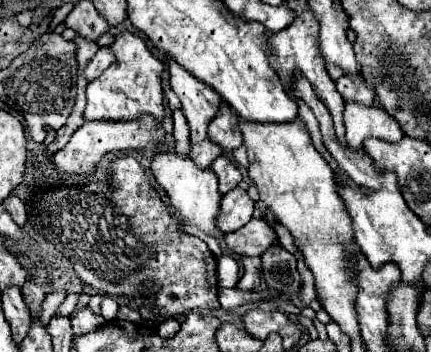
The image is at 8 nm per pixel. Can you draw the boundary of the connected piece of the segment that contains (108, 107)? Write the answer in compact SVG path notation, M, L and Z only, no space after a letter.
M123 30L115 36L109 50L115 54L115 62L91 84L87 84L87 108L85 120L133 120L139 114L147 112L155 118L163 118L163 90L161 90L161 72L165 68L163 60L157 58L147 42L129 30Z

